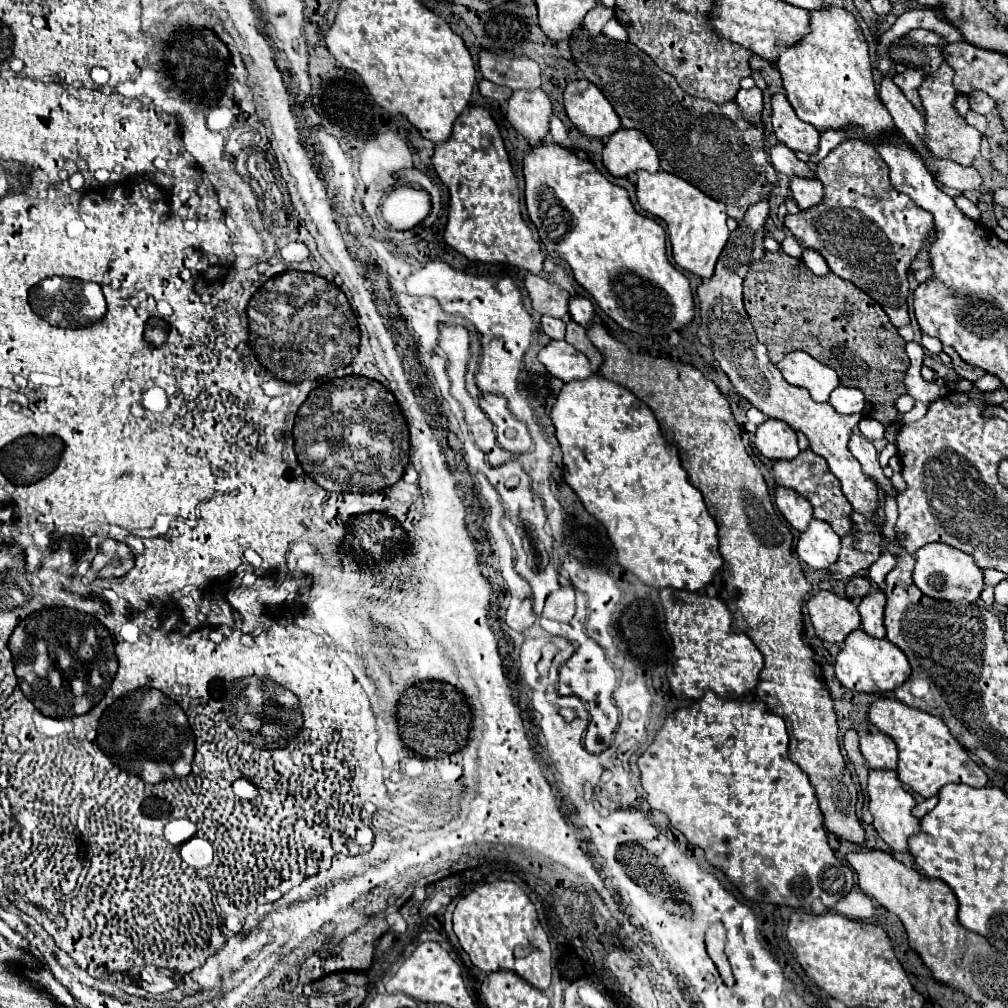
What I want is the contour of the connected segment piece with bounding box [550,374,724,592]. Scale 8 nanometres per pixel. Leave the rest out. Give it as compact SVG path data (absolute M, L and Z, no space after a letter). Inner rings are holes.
M594 374L590 376L588 380L574 380L572 384L566 384L564 386L564 392L560 392L556 404L552 406L552 424L556 428L556 438L560 442L560 448L562 448L562 454L564 454L564 480L572 486L572 490L578 494L580 502L584 504L584 508L598 520L604 524L606 532L608 532L608 538L612 540L614 548L616 548L616 560L622 568L626 568L628 572L636 574L644 584L648 586L654 586L658 590L670 586L670 588L682 588L682 590L700 590L704 588L712 578L714 574L720 570L720 566L724 564L720 552L718 552L718 526L714 522L714 518L708 514L708 508L702 500L702 492L698 488L694 488L690 482L688 482L688 476L680 464L680 456L678 456L678 450L674 444L670 444L664 436L662 436L662 430L652 414L652 410L642 402L638 400L630 390Z

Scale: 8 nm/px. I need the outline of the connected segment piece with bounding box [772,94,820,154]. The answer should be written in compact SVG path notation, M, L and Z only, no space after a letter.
M784 94L772 96L772 126L774 126L776 138L788 144L788 148L800 150L806 154L814 154L818 150L820 132L812 124L796 116L794 108L790 106Z

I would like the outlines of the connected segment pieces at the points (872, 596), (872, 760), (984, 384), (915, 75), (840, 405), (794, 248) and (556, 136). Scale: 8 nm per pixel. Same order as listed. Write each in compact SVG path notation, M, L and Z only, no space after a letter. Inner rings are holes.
M872 590L858 604L858 610L862 614L862 630L868 632L874 638L884 638L886 636L884 604L886 604L886 596L884 596L882 590Z
M868 732L860 736L860 750L870 770L896 770L898 750L892 738L882 732Z
M984 376L980 382L974 382L974 386L976 386L976 390L978 392L992 392L992 390L996 390L996 388L1000 388L1000 380L996 378L996 376Z
M908 68L906 72L902 72L902 74L894 74L894 84L902 90L902 94L912 102L912 106L924 116L926 112L924 112L924 106L922 106L922 102L920 102L920 94L918 94L918 88L920 88L920 84L924 82L924 78L926 78L926 72L922 72L922 70L916 70L916 68Z
M838 386L830 394L830 402L836 408L836 412L840 412L840 414L860 414L864 408L864 394L856 388Z
M788 236L784 242L782 242L782 250L788 254L788 256L794 256L794 258L800 258L802 256L802 246L796 242L796 238Z
M556 114L550 116L550 136L552 136L552 140L554 140L556 144L560 144L560 146L564 146L564 148L572 148L572 146L568 146L566 128L564 128L562 120L560 120Z

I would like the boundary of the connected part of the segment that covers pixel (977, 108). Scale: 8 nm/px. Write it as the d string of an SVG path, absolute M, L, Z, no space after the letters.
M974 90L968 94L968 102L970 102L970 108L978 114L987 115L990 112L996 110L996 102L994 98L990 98L986 92L982 90Z

